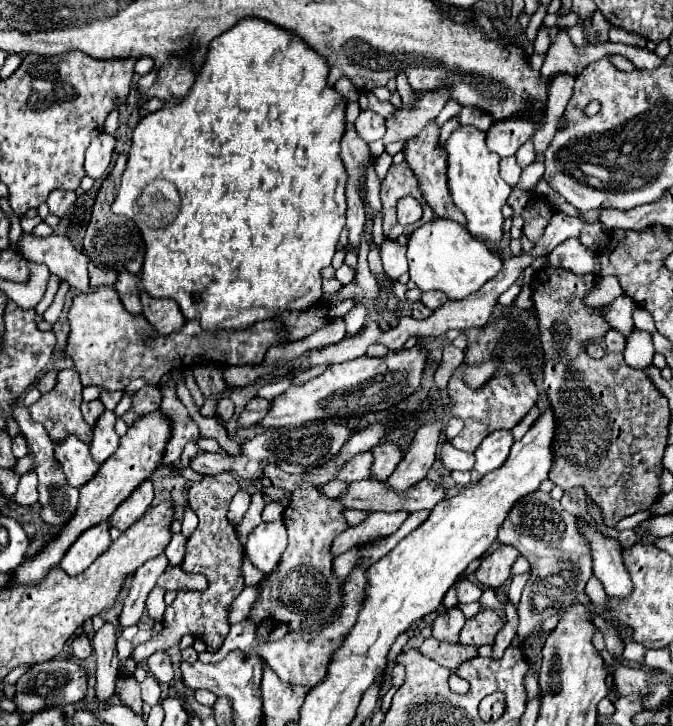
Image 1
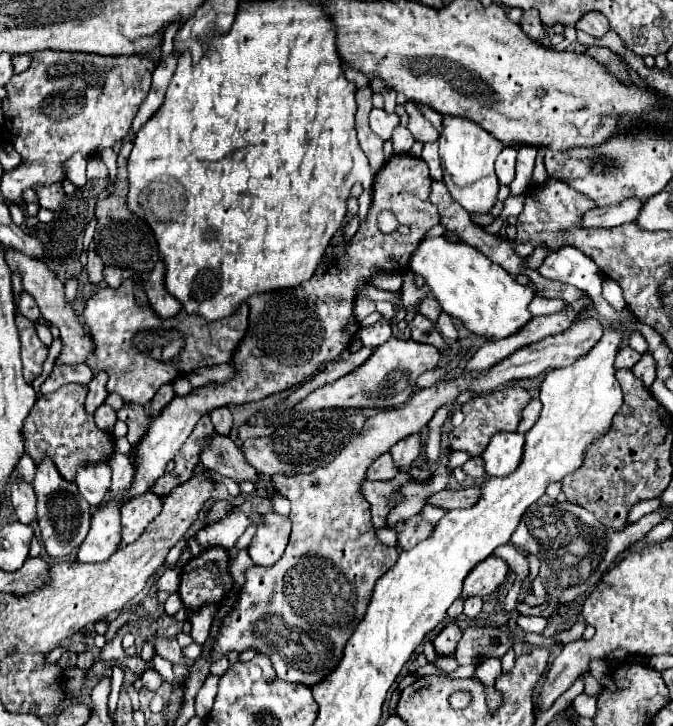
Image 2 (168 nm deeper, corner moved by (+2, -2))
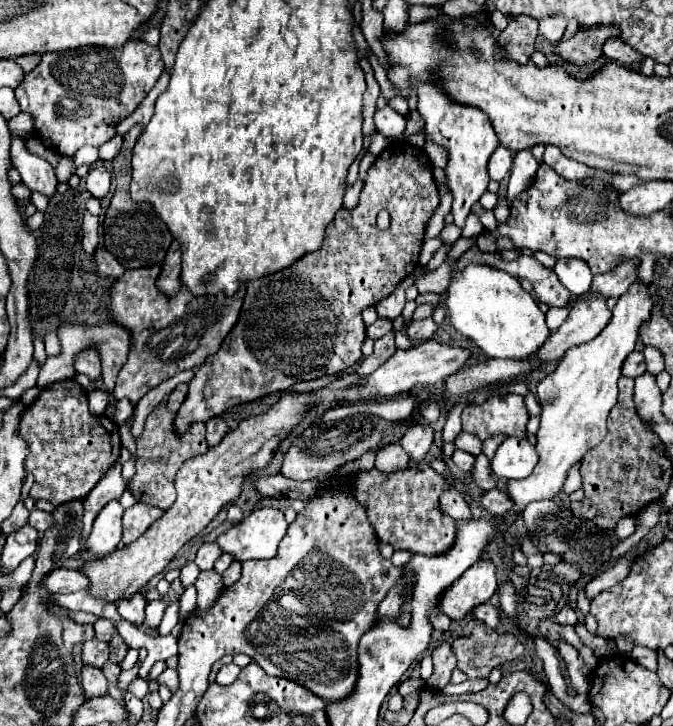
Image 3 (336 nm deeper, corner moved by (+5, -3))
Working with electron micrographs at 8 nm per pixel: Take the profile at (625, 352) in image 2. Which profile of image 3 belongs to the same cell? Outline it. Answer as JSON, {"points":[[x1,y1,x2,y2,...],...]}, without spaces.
{"points":[[633,351,633,353,625,359,621,373,623,373,625,377,633,377,633,379,639,377,641,373,645,373,645,359,643,359,643,353,641,353,641,351]]}

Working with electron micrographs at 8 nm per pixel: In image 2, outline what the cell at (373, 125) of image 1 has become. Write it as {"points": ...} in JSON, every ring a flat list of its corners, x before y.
{"points":[[374,108,370,112,370,128,382,138,382,140,390,140,394,128,400,124,400,118,396,114,390,114,386,110,378,110]]}

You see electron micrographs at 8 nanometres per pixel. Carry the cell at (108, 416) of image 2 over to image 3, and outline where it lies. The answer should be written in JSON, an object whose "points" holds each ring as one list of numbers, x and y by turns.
{"points":[[103,391,89,393,89,407,91,407,93,415,103,415,103,411,107,407,107,395]]}

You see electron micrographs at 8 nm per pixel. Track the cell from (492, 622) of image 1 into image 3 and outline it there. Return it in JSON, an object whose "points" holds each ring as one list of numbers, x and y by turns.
{"points":[[479,625,469,637,459,637,453,641,453,653,457,657,457,667,469,677,489,677,491,669,505,663,505,661,515,661,523,655,523,645,515,635,509,633,499,633,487,625]]}

